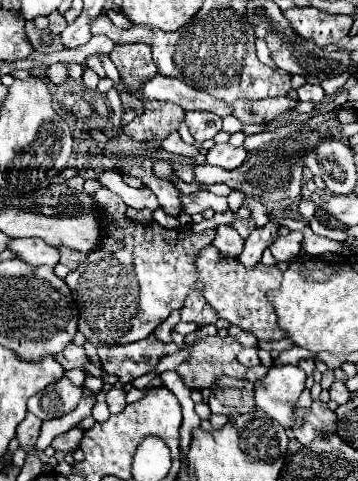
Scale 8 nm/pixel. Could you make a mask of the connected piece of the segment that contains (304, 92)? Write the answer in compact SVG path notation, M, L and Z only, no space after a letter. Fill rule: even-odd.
M306 83L306 85L302 85L300 89L298 89L298 99L300 101L312 101L312 103L320 103L322 99L324 99L324 89L320 87L320 85L310 85L310 83Z

